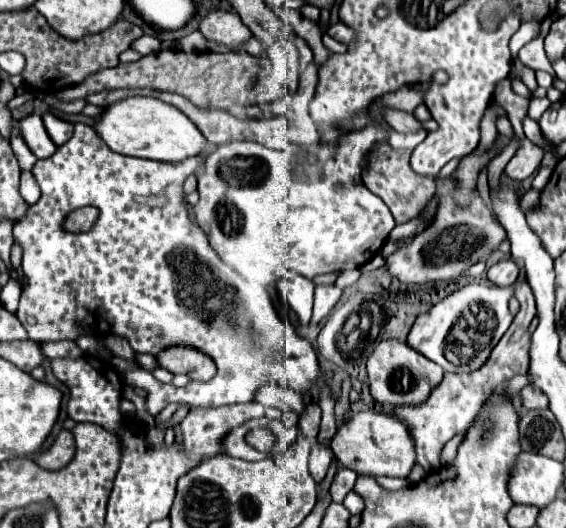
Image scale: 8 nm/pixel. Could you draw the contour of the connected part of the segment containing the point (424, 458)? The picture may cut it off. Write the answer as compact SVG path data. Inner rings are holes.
M528 282L526 284L518 284L516 288L516 298L520 300L520 312L514 316L512 326L508 328L508 332L502 336L502 340L496 344L496 348L492 350L488 362L478 368L476 372L464 372L464 374L446 374L442 378L442 382L438 384L438 388L434 388L434 392L428 396L428 400L424 400L418 406L394 406L392 414L398 420L404 420L408 426L408 432L414 440L414 450L416 450L416 458L418 464L426 470L426 472L434 472L440 468L440 450L444 448L444 444L448 440L452 440L458 432L466 430L474 418L478 416L482 404L486 402L486 398L494 392L496 386L502 386L504 382L508 382L512 376L516 374L526 374L530 368L530 322L536 316L536 304L534 304L534 294L530 292Z

